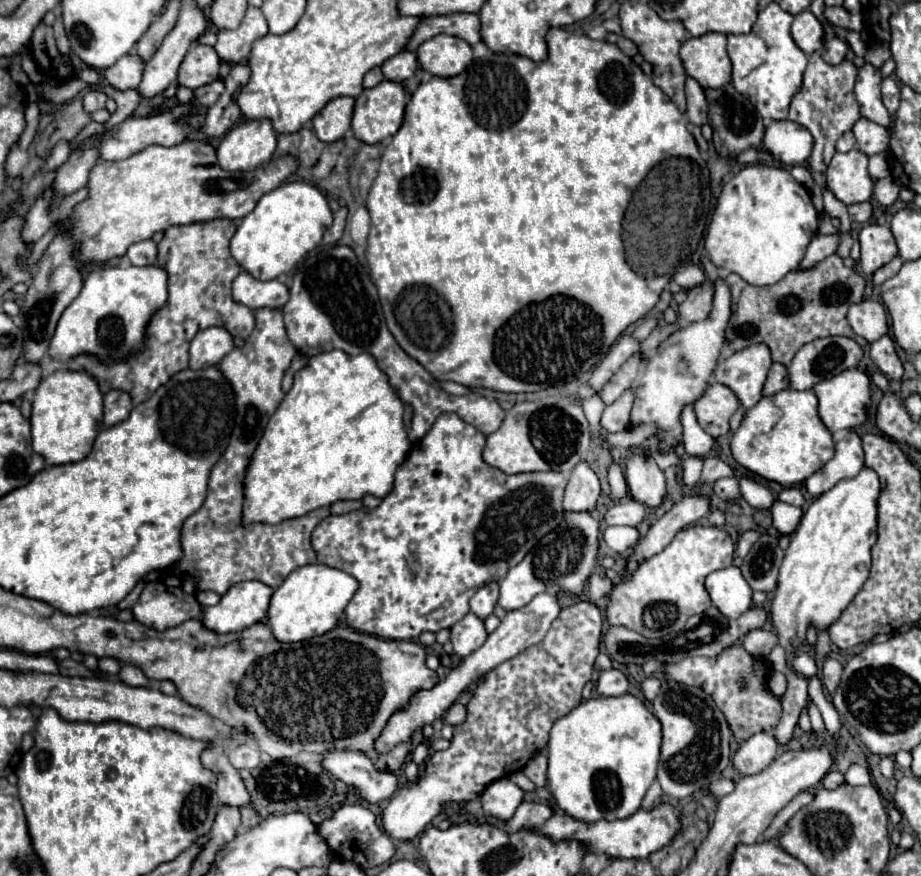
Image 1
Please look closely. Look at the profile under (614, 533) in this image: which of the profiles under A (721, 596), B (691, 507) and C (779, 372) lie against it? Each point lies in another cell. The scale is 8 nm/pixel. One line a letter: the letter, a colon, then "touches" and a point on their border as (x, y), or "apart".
A: apart
B: touches (636, 543)
C: apart

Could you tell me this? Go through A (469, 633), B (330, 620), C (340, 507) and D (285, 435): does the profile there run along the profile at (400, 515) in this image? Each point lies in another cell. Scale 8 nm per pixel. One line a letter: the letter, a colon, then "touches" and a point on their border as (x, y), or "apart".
A: touches (459, 620)
B: touches (348, 574)
C: touches (347, 512)
D: touches (397, 470)

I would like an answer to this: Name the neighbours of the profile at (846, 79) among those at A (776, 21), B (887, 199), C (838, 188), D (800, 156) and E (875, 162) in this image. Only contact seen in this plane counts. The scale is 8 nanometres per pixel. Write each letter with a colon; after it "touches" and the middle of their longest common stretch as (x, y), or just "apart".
A: touches (799, 88)
B: apart
C: touches (828, 163)
D: touches (808, 132)
E: apart

